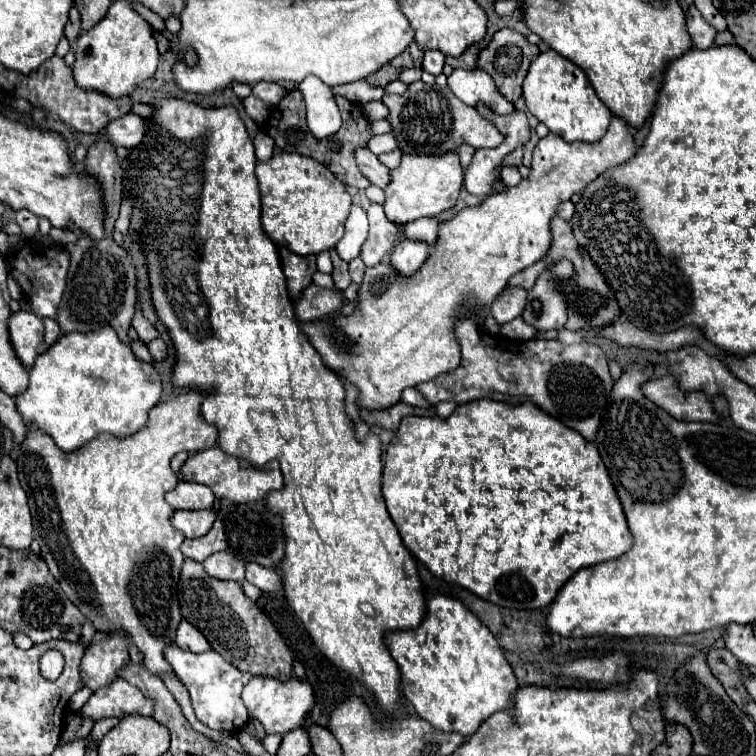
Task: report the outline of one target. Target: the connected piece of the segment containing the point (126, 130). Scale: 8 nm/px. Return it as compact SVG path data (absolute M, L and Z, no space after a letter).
M130 112L118 120L112 120L106 126L106 130L108 130L108 136L110 136L114 146L132 148L132 146L138 146L142 142L142 136L146 136L148 124L142 116L136 116Z

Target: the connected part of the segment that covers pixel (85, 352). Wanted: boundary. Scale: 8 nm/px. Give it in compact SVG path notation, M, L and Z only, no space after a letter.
M100 328L98 332L72 332L64 334L52 344L36 364L30 368L30 384L24 394L16 396L18 412L24 418L24 424L36 424L48 432L60 450L72 452L102 432L114 436L130 436L148 422L148 412L160 402L162 380L158 370L152 364L138 360L130 348L118 340L112 328Z

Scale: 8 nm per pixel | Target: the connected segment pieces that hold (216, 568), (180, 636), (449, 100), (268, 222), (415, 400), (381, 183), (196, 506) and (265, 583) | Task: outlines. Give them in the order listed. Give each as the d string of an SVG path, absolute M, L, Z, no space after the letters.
M216 552L214 556L208 556L202 564L204 570L214 578L244 582L244 562L236 556L230 556L228 552Z
M182 620L178 624L176 644L180 648L184 648L184 650L190 650L190 652L206 652L206 650L210 650L210 644L202 636L202 632L198 632L198 628L194 628L192 624L188 624L186 620Z
M412 82L406 94L384 94L382 102L390 108L390 124L400 142L402 152L420 152L420 154L442 154L454 150L456 144L466 142L474 148L494 148L502 144L504 136L498 128L482 116L476 108L466 106L462 100L454 96L454 92L446 86L428 86L424 82Z
M278 150L270 160L256 164L256 178L262 196L262 226L276 246L284 246L300 256L320 254L322 250L332 250L344 236L344 222L350 214L352 198L346 192L346 186L336 180L336 176L326 166L318 164L314 158Z
M414 388L404 390L402 400L404 400L406 404L410 404L410 406L422 406L422 408L430 408L430 402L426 402L426 400L424 400L424 396L422 396L420 392L416 392Z
M368 148L356 150L356 162L358 162L358 168L362 168L362 172L368 176L368 180L374 186L386 188L386 184L390 184L390 170Z
M180 482L166 494L166 502L176 510L204 510L214 506L214 494L204 484Z
M246 564L246 580L258 586L262 592L280 592L282 578L276 568L264 568L260 564Z

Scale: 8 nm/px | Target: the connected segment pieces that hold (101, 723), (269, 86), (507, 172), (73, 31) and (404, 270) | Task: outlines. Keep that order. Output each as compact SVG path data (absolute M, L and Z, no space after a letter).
M106 718L106 720L98 720L96 724L94 724L94 728L92 728L92 734L94 734L94 738L102 738L112 726L116 726L116 718Z
M258 82L252 86L252 96L266 104L278 104L286 96L286 90L276 82Z
M504 166L502 168L502 182L506 186L516 186L520 180L522 180L522 176L518 172L518 166Z
M76 8L70 10L70 22L66 24L66 32L64 34L66 34L66 38L70 42L74 42L78 38L78 34L80 34L80 14L78 14Z
M400 240L392 252L392 264L402 276L412 276L430 256L430 246L422 240Z

